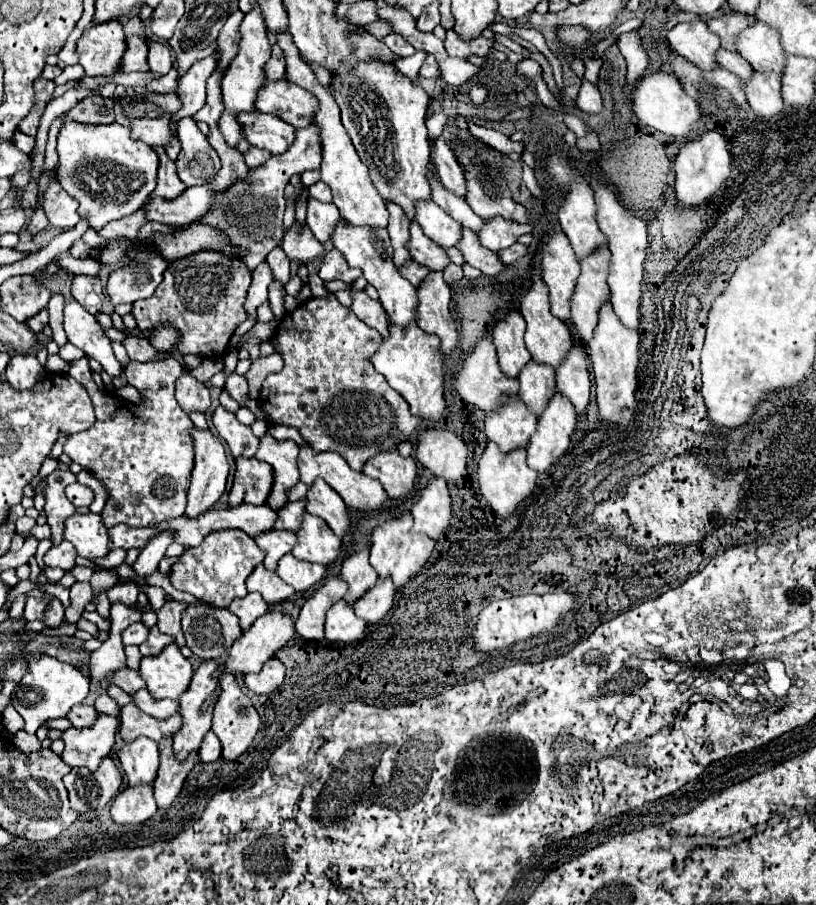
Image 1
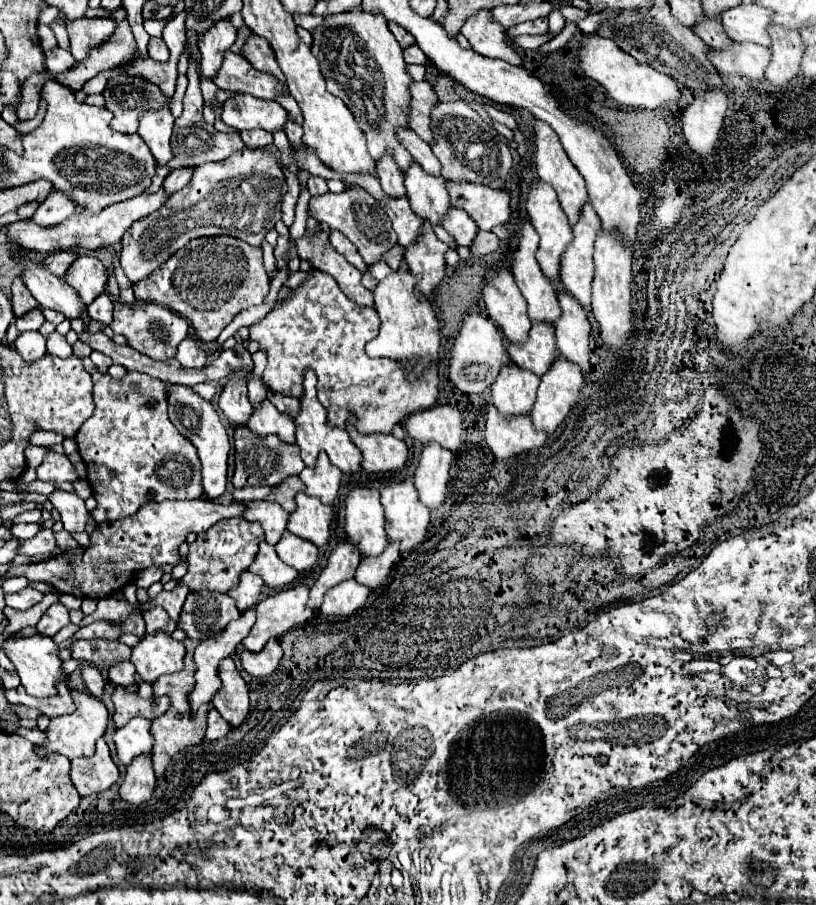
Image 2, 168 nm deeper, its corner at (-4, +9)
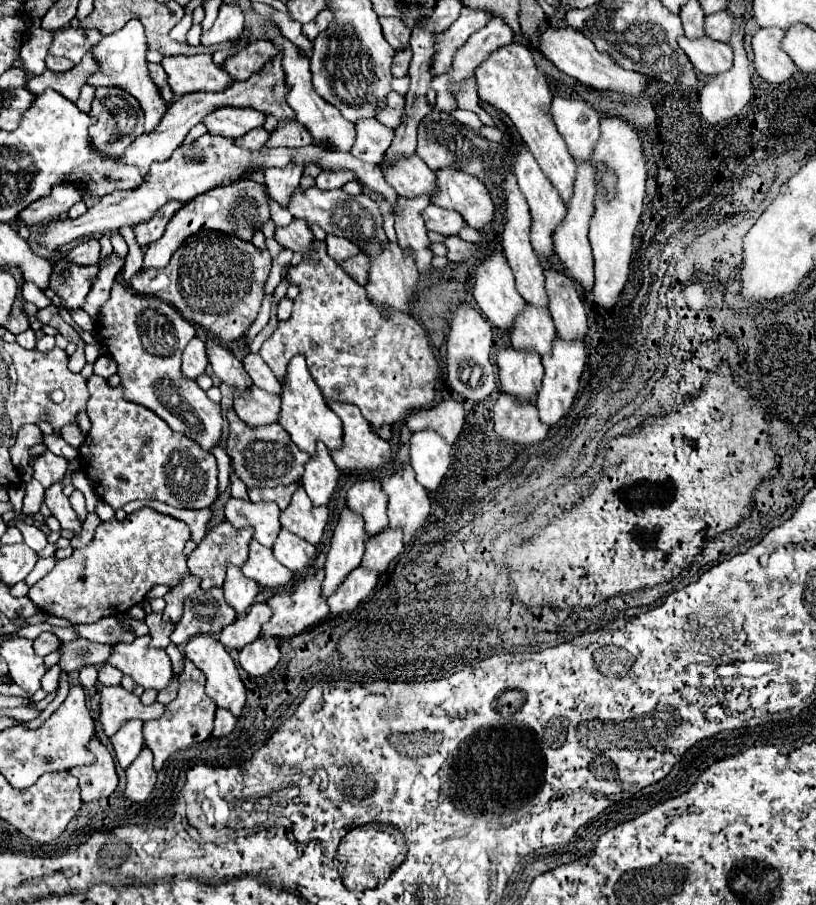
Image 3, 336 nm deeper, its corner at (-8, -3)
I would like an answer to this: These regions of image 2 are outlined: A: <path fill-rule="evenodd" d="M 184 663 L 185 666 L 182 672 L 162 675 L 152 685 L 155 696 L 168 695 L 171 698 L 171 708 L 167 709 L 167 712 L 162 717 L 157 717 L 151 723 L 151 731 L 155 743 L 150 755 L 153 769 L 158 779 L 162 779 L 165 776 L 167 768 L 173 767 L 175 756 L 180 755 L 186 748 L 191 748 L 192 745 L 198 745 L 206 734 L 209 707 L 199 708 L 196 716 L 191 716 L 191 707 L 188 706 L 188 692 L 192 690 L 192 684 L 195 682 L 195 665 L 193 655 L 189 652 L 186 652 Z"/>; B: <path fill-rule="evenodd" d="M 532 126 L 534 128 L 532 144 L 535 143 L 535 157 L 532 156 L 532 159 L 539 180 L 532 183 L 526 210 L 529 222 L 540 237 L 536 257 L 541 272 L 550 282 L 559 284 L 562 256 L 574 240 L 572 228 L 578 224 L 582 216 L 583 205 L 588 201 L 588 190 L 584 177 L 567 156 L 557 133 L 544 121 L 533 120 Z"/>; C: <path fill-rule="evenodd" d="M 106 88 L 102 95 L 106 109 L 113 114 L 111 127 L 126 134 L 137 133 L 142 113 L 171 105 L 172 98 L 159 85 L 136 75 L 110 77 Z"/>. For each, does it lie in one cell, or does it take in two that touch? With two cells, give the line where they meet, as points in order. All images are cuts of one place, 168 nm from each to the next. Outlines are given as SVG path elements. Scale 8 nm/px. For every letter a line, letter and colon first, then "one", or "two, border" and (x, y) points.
A: one
B: two, border (539, 179), (546, 182), (555, 191), (560, 208), (566, 215), (568, 225), (571, 228)
C: one

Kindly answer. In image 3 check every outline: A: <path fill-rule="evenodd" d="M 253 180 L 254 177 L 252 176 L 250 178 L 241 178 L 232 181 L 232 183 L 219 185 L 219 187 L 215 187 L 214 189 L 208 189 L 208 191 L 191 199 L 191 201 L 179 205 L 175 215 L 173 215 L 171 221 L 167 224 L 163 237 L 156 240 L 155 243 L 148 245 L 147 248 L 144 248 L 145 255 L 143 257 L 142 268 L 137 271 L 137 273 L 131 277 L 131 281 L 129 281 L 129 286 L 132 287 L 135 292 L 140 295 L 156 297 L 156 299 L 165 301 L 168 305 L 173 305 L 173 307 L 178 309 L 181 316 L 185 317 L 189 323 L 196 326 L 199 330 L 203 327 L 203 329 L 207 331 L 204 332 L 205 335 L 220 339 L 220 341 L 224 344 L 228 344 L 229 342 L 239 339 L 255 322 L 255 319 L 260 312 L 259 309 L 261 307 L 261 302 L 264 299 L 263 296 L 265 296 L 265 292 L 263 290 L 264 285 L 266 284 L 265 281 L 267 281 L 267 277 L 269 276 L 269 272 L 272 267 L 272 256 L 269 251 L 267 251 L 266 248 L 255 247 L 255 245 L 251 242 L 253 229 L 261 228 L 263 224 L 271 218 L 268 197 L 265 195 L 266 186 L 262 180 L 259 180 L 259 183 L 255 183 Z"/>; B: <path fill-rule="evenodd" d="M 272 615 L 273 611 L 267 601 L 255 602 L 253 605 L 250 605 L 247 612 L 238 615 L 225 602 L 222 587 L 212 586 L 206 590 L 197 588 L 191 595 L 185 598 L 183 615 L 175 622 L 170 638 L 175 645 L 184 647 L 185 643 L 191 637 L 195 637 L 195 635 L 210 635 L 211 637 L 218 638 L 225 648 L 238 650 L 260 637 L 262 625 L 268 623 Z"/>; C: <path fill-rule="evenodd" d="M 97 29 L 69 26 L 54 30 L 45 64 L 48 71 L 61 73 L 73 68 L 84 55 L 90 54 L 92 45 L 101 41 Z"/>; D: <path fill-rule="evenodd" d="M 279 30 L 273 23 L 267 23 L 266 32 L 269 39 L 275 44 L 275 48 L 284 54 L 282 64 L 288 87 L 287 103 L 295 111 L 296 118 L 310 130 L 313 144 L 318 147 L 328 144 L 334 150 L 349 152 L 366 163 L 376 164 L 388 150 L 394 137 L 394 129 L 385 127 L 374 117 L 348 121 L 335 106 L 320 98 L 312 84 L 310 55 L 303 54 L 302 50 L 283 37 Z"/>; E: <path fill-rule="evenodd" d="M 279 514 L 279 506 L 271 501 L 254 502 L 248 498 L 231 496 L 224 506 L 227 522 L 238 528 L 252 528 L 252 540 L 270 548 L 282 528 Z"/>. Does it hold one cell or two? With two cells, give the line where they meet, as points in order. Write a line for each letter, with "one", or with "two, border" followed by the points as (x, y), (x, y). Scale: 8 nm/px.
A: two, border (250, 241), (234, 233), (207, 228), (191, 234), (172, 253), (164, 266), (142, 268)
B: two, border (238, 616), (220, 631), (217, 635), (218, 637)
C: two, border (48, 54), (64, 56), (75, 64)
D: two, border (354, 122), (355, 136), (349, 151)
E: one

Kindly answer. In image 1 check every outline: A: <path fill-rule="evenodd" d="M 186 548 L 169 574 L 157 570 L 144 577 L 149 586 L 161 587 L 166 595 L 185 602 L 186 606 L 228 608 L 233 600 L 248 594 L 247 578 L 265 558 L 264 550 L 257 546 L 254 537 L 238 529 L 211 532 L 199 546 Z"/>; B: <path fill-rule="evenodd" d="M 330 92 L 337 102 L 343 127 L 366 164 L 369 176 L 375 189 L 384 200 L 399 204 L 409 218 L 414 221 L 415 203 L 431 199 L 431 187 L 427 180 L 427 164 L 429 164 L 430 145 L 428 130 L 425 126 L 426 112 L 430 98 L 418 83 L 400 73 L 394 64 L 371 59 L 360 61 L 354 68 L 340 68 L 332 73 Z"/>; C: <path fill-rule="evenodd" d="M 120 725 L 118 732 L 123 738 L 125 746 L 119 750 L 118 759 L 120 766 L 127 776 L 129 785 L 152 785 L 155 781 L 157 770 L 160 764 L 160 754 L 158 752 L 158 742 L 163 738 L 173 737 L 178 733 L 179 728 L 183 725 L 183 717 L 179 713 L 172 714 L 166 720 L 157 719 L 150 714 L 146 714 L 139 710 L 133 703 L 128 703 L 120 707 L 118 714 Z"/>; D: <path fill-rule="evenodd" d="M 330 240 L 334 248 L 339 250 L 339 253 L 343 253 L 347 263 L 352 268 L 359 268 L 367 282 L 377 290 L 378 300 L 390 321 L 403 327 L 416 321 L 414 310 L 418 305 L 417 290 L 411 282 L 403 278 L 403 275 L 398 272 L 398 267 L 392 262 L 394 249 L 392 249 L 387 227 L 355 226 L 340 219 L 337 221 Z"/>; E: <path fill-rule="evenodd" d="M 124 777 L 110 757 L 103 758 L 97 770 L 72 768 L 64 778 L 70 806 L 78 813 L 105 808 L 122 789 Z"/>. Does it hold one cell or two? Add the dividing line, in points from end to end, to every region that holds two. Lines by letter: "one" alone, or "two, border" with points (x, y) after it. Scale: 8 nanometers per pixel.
A: two, border (168, 574), (170, 583), (174, 587), (209, 604)
B: one
C: two, border (126, 742), (140, 736), (149, 737), (157, 742)
D: one
E: one

